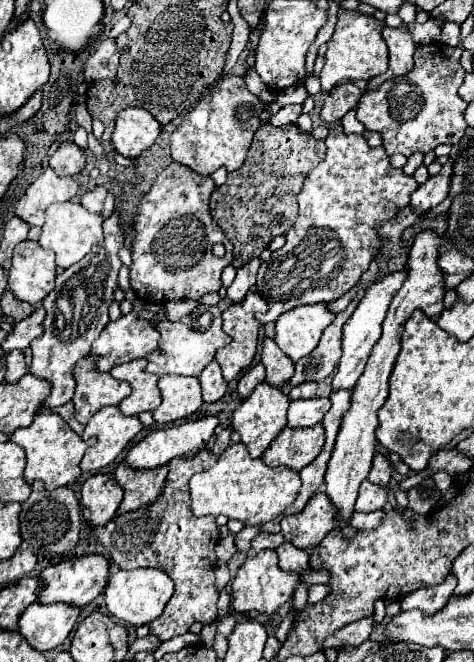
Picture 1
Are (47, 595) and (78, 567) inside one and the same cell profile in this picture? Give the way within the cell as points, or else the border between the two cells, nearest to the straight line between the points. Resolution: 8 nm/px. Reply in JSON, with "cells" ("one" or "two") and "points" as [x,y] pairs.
{"cells":"one","points":[[62,593],[75,578]]}

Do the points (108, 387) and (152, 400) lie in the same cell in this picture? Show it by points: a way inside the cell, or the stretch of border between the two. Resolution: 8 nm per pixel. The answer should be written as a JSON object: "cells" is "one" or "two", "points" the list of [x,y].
{"cells":"two","points":[[110,373],[114,378],[128,382],[131,388],[131,394],[118,405]]}

